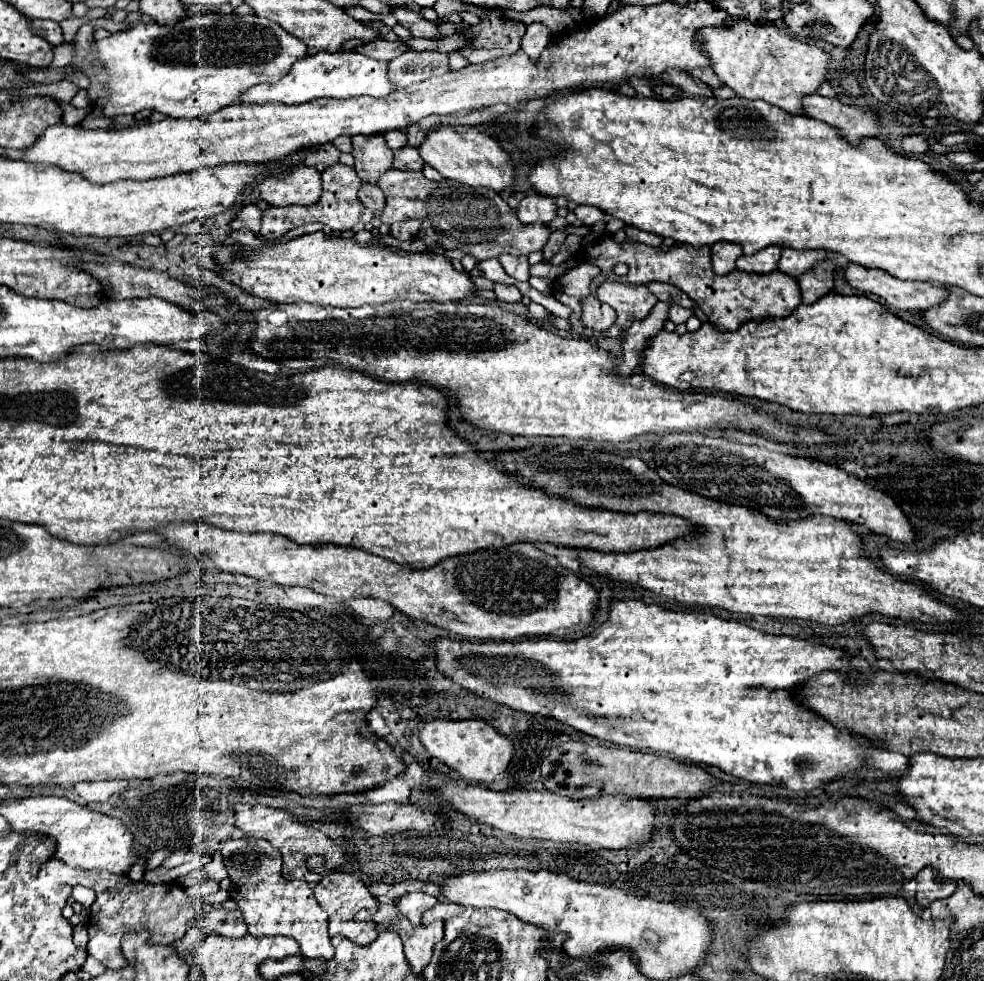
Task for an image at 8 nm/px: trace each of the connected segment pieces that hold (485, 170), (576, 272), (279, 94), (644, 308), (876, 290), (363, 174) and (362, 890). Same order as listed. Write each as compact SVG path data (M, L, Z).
M444 126L432 130L420 146L420 156L444 178L458 180L474 188L482 186L500 194L502 190L514 186L516 172L512 158L502 150L502 146L492 136L480 132L476 126Z
M584 262L584 264L580 264L580 266L572 268L566 276L562 276L562 278L558 280L558 288L556 288L554 296L556 296L562 304L566 304L566 306L570 306L570 308L574 310L574 316L576 316L576 318L572 318L570 324L572 324L574 332L578 332L578 334L592 336L592 332L588 332L588 330L582 326L582 322L580 322L580 300L590 294L590 282L592 282L592 278L598 276L598 274L600 274L600 268L596 268L596 266L590 264L590 262Z
M356 50L350 52L318 52L304 60L298 60L288 76L276 84L260 84L248 90L248 96L240 100L242 104L266 104L266 102L284 102L284 104L302 104L316 98L352 98L352 96L388 96L396 86L388 78L388 62L374 60Z
M606 280L597 289L598 299L610 305L618 312L618 320L612 328L602 332L602 336L622 336L634 320L642 320L648 316L648 302L652 302L652 292L646 286L622 284L622 282Z
M848 264L844 268L844 276L846 280L868 294L874 294L878 298L882 298L888 306L892 306L894 310L902 310L902 312L926 312L932 306L942 304L948 298L948 288L944 286L936 286L936 284L920 284L920 282L912 282L912 280L896 280L894 276L888 276L888 272L880 272L880 270L868 270L868 268L860 268L858 264Z
M354 136L352 156L356 160L356 174L362 182L376 186L380 176L392 168L392 150L388 148L384 136Z
M324 870L322 872L322 880L316 884L314 888L314 896L316 896L316 902L324 908L324 912L328 914L330 918L330 936L336 936L336 934L342 934L342 936L348 936L348 938L356 938L358 942L358 936L364 936L368 934L368 930L356 930L356 922L352 920L356 912L360 912L362 908L366 908L368 912L376 912L378 908L378 902L376 898L370 894L370 890L356 878L356 876L350 876L350 874L342 874L342 872L336 872L336 870Z

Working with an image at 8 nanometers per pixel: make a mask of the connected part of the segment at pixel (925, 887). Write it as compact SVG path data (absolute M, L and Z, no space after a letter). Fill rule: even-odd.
M924 868L918 872L918 876L916 876L916 882L918 882L916 902L920 908L926 908L934 900L948 898L956 890L954 882L938 882L936 878L938 878L938 872L934 868Z

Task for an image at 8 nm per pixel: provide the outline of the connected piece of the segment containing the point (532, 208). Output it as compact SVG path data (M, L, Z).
M538 192L526 194L516 210L520 222L552 222L556 218L556 200Z

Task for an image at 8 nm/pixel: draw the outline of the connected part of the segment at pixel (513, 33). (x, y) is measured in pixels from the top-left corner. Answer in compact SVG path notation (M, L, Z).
M486 12L480 14L480 18L482 22L478 26L464 32L464 36L472 40L472 46L460 50L468 62L482 64L496 56L510 56L520 48L520 40L526 30L524 24L512 22L500 12Z

